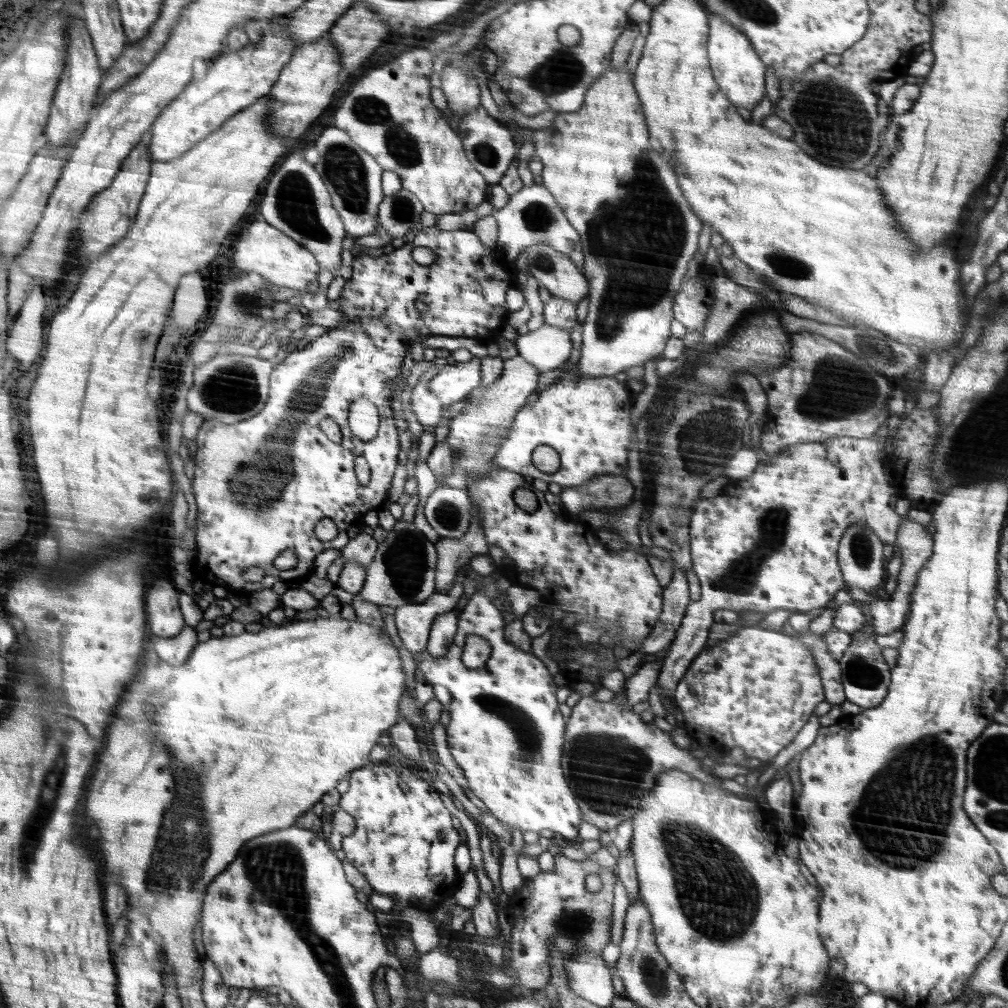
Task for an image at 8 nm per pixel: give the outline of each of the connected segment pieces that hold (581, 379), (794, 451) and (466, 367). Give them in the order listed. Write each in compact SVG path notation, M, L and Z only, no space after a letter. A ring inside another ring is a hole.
M578 364L568 369L564 375L556 378L553 384L538 394L534 403L525 403L517 412L509 430L508 439L502 442L492 465L517 472L521 475L540 478L549 484L556 482L563 488L588 486L588 481L597 476L626 474L629 468L629 448L632 437L630 409L636 401L636 395L628 391L626 384L621 384L613 376L585 376ZM538 446L551 446L560 456L560 468L554 473L539 471L532 462L532 453Z
M888 428L870 438L857 439L840 437L825 440L824 443L802 443L792 446L768 464L762 463L745 479L730 480L723 486L722 496L714 496L698 502L690 524L691 568L696 572L701 586L701 598L690 602L678 628L670 650L663 658L657 682L664 690L666 701L662 701L668 713L674 714L675 692L682 682L685 672L697 655L705 648L710 625L716 610L734 610L752 616L752 612L772 612L780 608L794 612L808 612L826 606L836 592L844 590L855 601L870 604L876 601L872 594L856 586L844 588L841 566L838 566L838 542L845 531L854 523L868 524L881 540L895 545L897 531L902 518L890 508L890 500L895 498L885 475L881 451L887 437Z
M480 360L458 363L450 361L439 368L438 374L428 383L428 390L436 396L443 406L449 406L460 400L466 400L478 386L480 378Z

